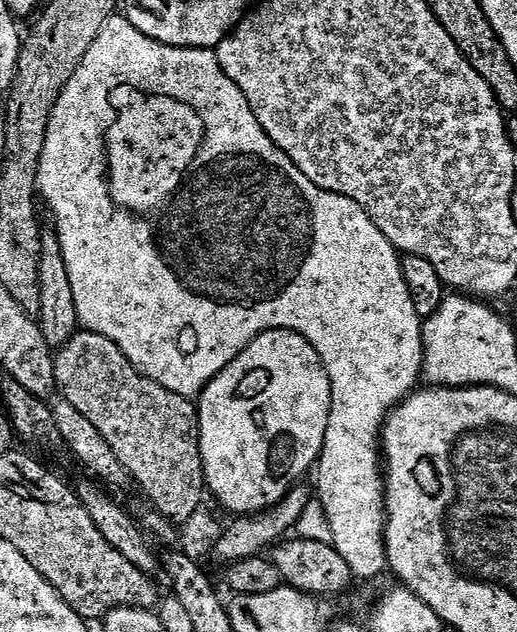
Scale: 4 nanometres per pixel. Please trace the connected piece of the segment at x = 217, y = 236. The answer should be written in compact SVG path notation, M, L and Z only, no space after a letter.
M114 16L99 28L99 36L95 36L95 44L87 48L87 56L75 68L71 80L63 88L67 96L71 96L75 90L77 100L91 100L91 98L111 98L115 106L119 106L121 114L121 132L125 128L133 130L135 126L143 126L145 138L149 136L155 144L153 150L169 150L169 144L161 148L163 142L175 142L171 146L173 154L169 158L161 158L159 162L167 162L165 168L173 170L161 170L163 172L175 172L181 174L177 186L169 194L158 202L157 206L151 206L146 210L133 210L133 206L126 206L123 202L113 201L111 197L110 174L112 164L109 164L107 152L101 150L101 130L103 122L109 116L107 108L89 106L85 102L85 114L57 114L51 112L51 120L47 124L47 140L43 142L43 156L39 160L39 176L37 177L37 192L42 203L49 205L53 218L57 221L55 233L61 251L63 252L63 264L67 264L67 276L71 280L71 292L75 296L75 312L77 321L84 329L93 334L105 336L107 340L115 343L131 360L131 364L144 378L155 380L167 392L175 392L179 396L190 400L196 399L204 390L205 385L231 360L235 360L244 350L255 341L258 336L268 330L290 330L301 334L315 348L315 352L321 358L325 366L327 376L331 380L331 416L325 433L325 447L317 457L315 475L315 498L323 504L323 512L327 512L327 521L331 523L331 536L334 548L347 560L347 568L351 568L354 579L373 578L376 574L386 573L385 561L385 480L383 477L383 423L389 416L389 411L395 406L400 406L410 394L418 389L419 379L423 374L425 361L423 360L423 336L421 327L423 320L419 312L415 312L415 304L411 300L411 292L407 288L407 280L403 280L403 268L401 267L402 255L379 232L377 225L373 223L372 216L365 211L364 207L355 204L342 194L330 194L328 190L320 190L315 183L307 180L303 172L299 172L296 165L290 161L279 147L267 136L267 132L259 124L247 96L239 92L239 88L223 72L216 53L213 50L192 50L186 46L168 46L162 42L151 40L139 32L123 16Z

